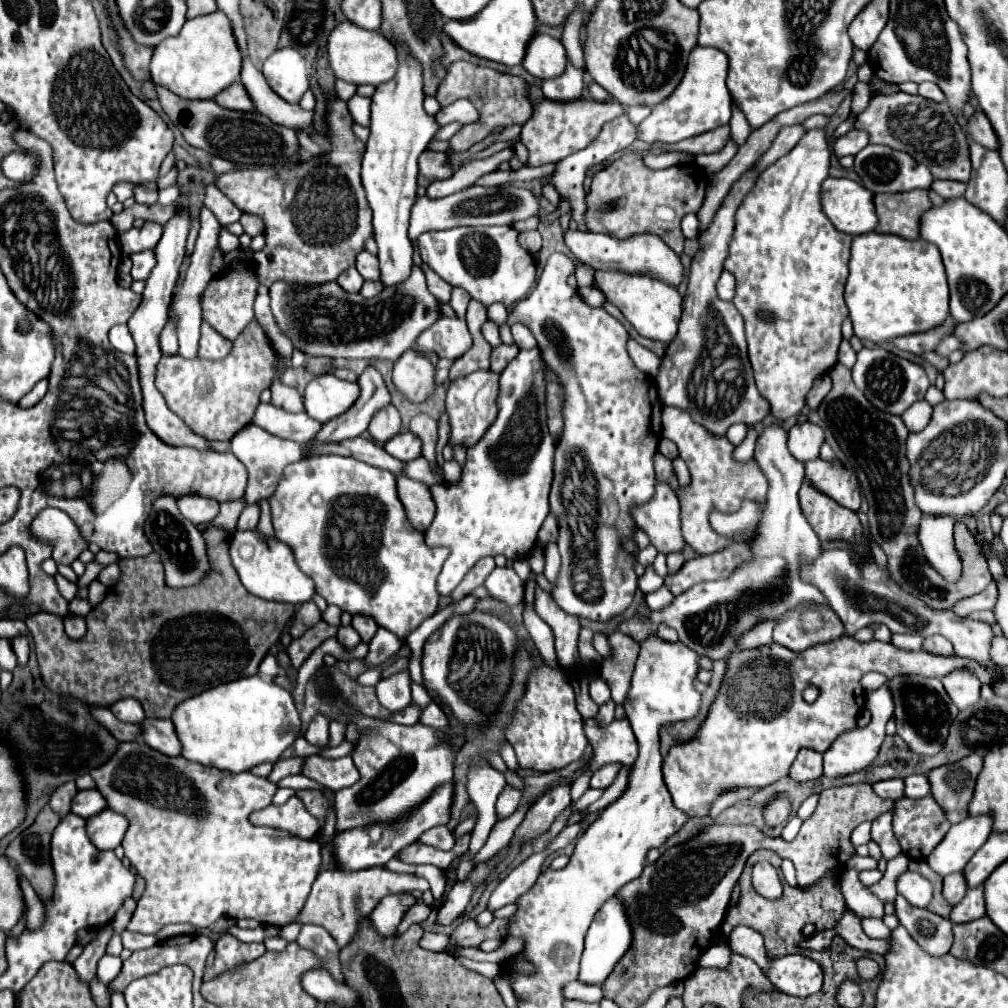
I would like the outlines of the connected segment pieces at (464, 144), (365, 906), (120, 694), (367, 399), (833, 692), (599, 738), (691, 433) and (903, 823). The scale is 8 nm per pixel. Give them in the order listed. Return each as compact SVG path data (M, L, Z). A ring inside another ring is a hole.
M452 62L450 68L446 70L446 78L442 80L438 92L436 92L436 100L438 102L456 102L458 98L468 98L470 102L474 102L474 106L480 110L482 120L478 124L466 124L458 134L454 134L450 138L450 150L452 152L464 152L468 148L472 148L476 142L484 140L492 128L496 126L510 126L510 124L524 124L530 116L532 116L532 102L530 102L530 84L526 84L524 78L520 76L512 76L512 74L500 74L492 68L484 68L484 66L474 66L470 62Z
M382 866L380 868L366 868L364 872L352 872L352 874L328 869L318 874L312 885L310 896L308 896L304 908L300 910L296 922L324 926L330 932L330 936L336 940L336 944L342 948L354 938L354 934L358 930L358 922L364 916L368 916L384 896L412 892L412 890L426 892L428 882L424 878L418 878L418 876L388 872Z
M210 528L202 534L208 542L208 554L212 560L210 576L192 588L170 588L164 582L164 568L160 556L150 552L140 558L120 558L120 580L114 584L104 602L90 610L86 616L88 632L82 640L70 640L64 632L62 618L40 612L28 616L24 622L34 638L36 656L40 664L42 678L50 690L72 694L94 706L112 706L120 698L136 698L142 702L148 718L166 720L172 716L176 706L190 696L202 694L218 684L232 682L238 678L258 674L262 658L274 646L288 620L294 614L292 604L268 602L246 592L228 556L228 534L218 528Z
M366 368L364 374L358 378L360 384L360 398L356 404L344 412L344 416L338 416L336 420L330 420L322 426L322 430L314 436L314 442L326 444L326 442L340 442L346 438L356 438L362 432L366 432L370 420L390 404L390 392L376 368Z
M840 636L826 644L816 644L804 652L792 652L776 642L766 646L732 652L726 658L726 674L720 684L720 692L716 694L706 720L700 724L698 732L684 744L672 746L662 762L662 776L672 794L674 804L684 810L688 816L706 816L710 804L718 798L720 792L740 788L740 786L768 786L776 780L784 778L798 754L800 748L812 748L816 752L826 752L830 744L844 732L856 728L856 718L860 716L864 702L864 688L860 684L862 676L868 672L882 672L888 678L894 676L928 676L928 678L944 678L954 670L970 670L978 676L982 684L988 684L990 676L986 668L980 668L976 660L964 660L960 656L940 656L926 650L902 650L894 644L886 644L880 640L860 642L854 636ZM808 686L816 686L820 690L818 698L808 704L802 698L802 692Z
M584 720L586 736L594 748L594 760L590 770L598 770L608 762L620 762L632 766L638 756L636 736L628 724L628 720L614 720L610 726L600 728L596 720Z
M674 406L662 408L662 438L674 440L678 444L680 458L686 462L692 474L692 484L688 488L678 490L678 498L682 504L680 520L682 520L684 542L690 544L700 554L712 554L716 550L722 550L724 546L732 542L724 540L710 528L710 522L708 522L710 510L716 508L720 512L736 512L736 508L740 508L740 502L744 498L766 502L766 492L768 492L766 476L760 472L756 460L750 460L746 464L734 462L732 460L734 446L728 442L728 438L724 436L718 438L708 434L682 408L674 408Z
M932 796L920 798L920 800L908 800L908 798L898 800L894 804L892 824L894 824L894 834L902 846L902 852L910 860L926 860L950 830L950 822L946 820L946 814L942 812L942 808Z

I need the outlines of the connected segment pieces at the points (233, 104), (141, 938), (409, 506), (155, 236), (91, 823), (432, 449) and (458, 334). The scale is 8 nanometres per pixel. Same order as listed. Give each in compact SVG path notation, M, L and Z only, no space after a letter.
M234 82L232 86L228 86L226 90L222 90L216 98L214 98L220 106L224 108L230 108L230 110L242 110L242 112L252 112L254 110L254 104L252 104L252 98L248 96L246 88L240 84L240 82Z
M124 932L122 934L122 942L124 942L124 948L129 950L141 950L154 946L158 940L155 935L144 935L144 934L132 934L132 932Z
M398 476L396 482L398 482L398 496L400 496L400 502L404 504L408 520L412 522L416 530L424 532L432 524L434 514L436 514L430 488L406 476Z
M144 222L142 228L132 227L126 234L118 236L118 243L124 255L140 250L152 250L162 236L162 226L156 222Z
M110 808L88 818L88 836L92 844L100 850L114 850L116 846L120 846L126 828L128 820L122 814L112 812Z
M418 414L410 422L410 430L422 440L424 444L424 458L436 460L436 442L438 442L438 424L428 414Z
M442 316L424 330L416 340L416 350L434 350L440 358L456 360L472 346L472 336L466 328L466 320Z

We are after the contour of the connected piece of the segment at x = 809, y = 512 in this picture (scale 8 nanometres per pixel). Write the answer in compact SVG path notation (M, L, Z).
M808 482L800 488L800 506L820 540L848 540L852 544L862 540L862 526L856 512L842 508Z

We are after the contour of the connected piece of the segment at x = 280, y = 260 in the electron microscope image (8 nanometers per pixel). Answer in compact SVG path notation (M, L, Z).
M334 98L326 104L326 126L328 126L328 140L332 150L328 154L300 160L296 164L282 166L280 170L238 170L220 174L216 178L216 186L246 214L256 214L264 222L264 236L266 246L262 252L256 252L252 256L252 262L256 264L256 276L260 284L270 286L276 280L286 280L292 284L324 284L336 280L346 268L354 266L356 254L364 248L366 238L374 236L372 230L372 210L366 200L364 186L360 182L360 162L366 144L360 142L352 132L352 116L348 112L348 106L344 100Z

